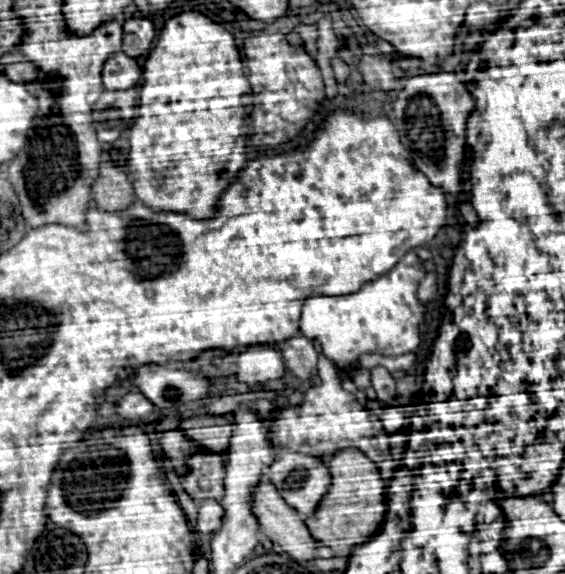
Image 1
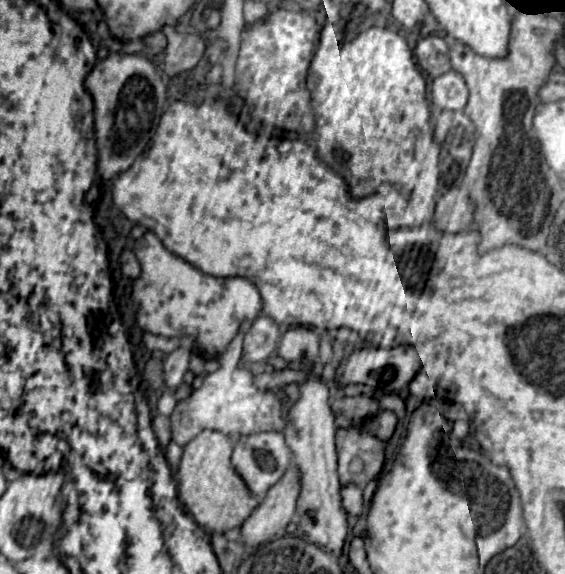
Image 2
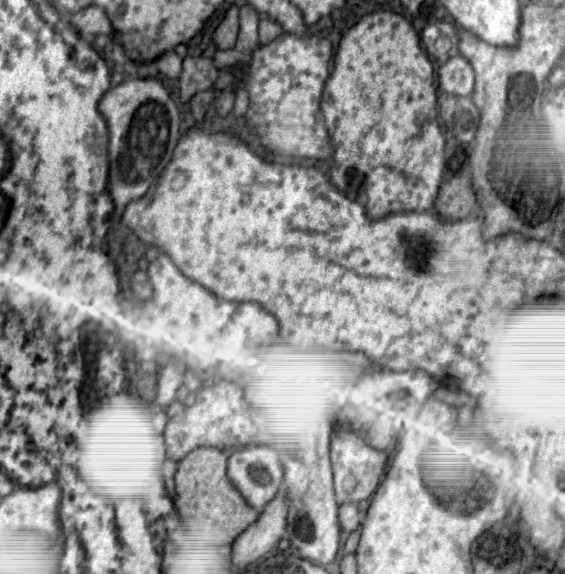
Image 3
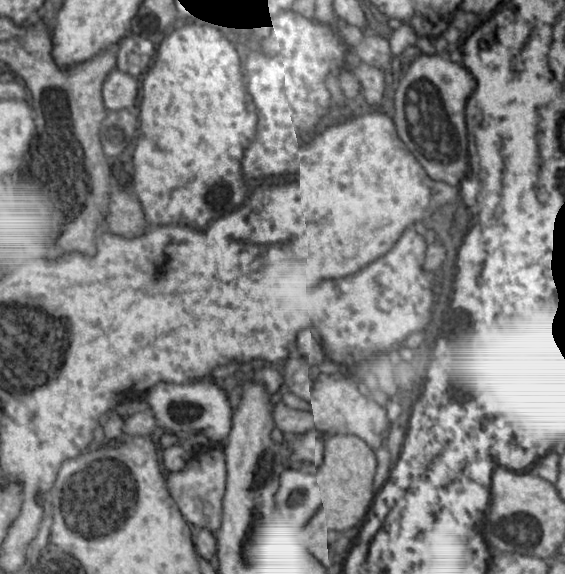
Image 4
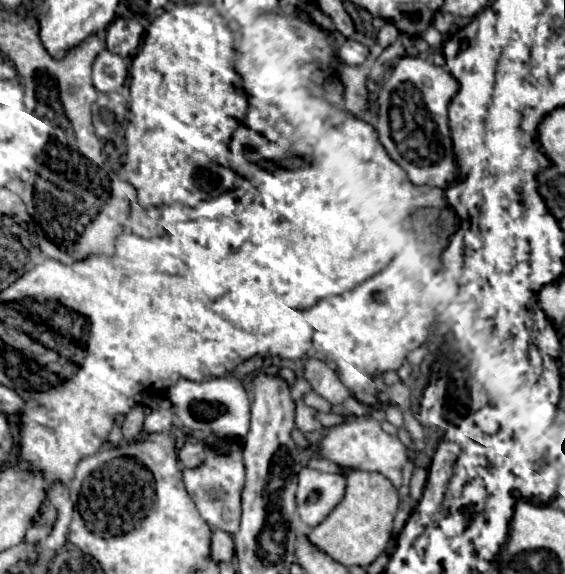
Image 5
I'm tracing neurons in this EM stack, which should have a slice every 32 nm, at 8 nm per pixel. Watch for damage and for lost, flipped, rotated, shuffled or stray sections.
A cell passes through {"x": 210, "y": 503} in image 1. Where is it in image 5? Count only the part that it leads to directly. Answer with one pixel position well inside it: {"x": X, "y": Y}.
{"x": 223, "y": 550}

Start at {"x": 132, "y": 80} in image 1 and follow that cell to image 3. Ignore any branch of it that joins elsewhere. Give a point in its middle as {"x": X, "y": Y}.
{"x": 455, "y": 77}

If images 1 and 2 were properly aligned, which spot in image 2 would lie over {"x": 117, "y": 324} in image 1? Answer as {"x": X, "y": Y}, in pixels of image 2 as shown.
{"x": 451, "y": 343}

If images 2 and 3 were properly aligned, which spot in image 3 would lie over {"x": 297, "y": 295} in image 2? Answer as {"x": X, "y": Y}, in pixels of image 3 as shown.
{"x": 311, "y": 319}

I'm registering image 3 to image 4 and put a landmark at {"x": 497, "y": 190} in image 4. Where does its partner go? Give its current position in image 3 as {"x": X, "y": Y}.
{"x": 75, "y": 213}

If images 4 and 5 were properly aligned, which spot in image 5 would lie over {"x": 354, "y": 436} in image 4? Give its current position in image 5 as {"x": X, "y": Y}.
{"x": 376, "y": 472}

